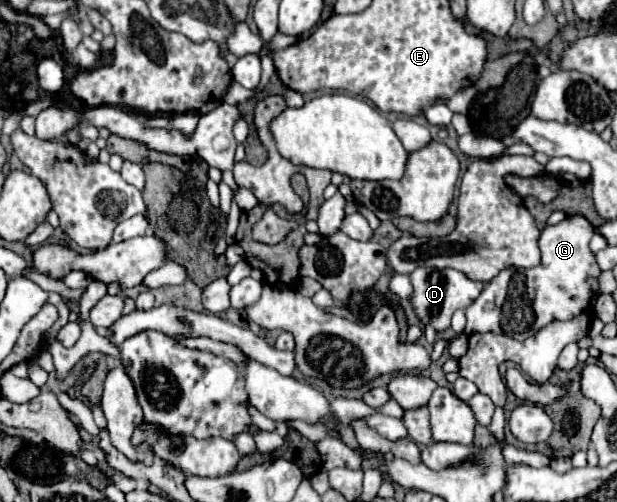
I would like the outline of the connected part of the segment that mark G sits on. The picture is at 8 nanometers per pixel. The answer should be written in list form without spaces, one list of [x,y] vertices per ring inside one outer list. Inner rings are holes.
[[[572,215],[554,227],[546,227],[540,233],[540,251],[542,251],[540,263],[530,269],[522,269],[522,267],[504,269],[490,283],[486,283],[480,297],[466,309],[468,323],[466,323],[464,333],[470,335],[476,331],[478,333],[492,331],[492,333],[508,335],[516,341],[524,341],[530,335],[538,333],[542,327],[546,327],[554,319],[572,319],[578,313],[582,313],[584,309],[592,309],[596,303],[596,297],[598,297],[598,275],[600,275],[600,267],[594,259],[594,253],[588,247],[592,235],[594,235],[594,227],[582,215]],[[504,303],[506,303],[506,325],[502,325]]]

